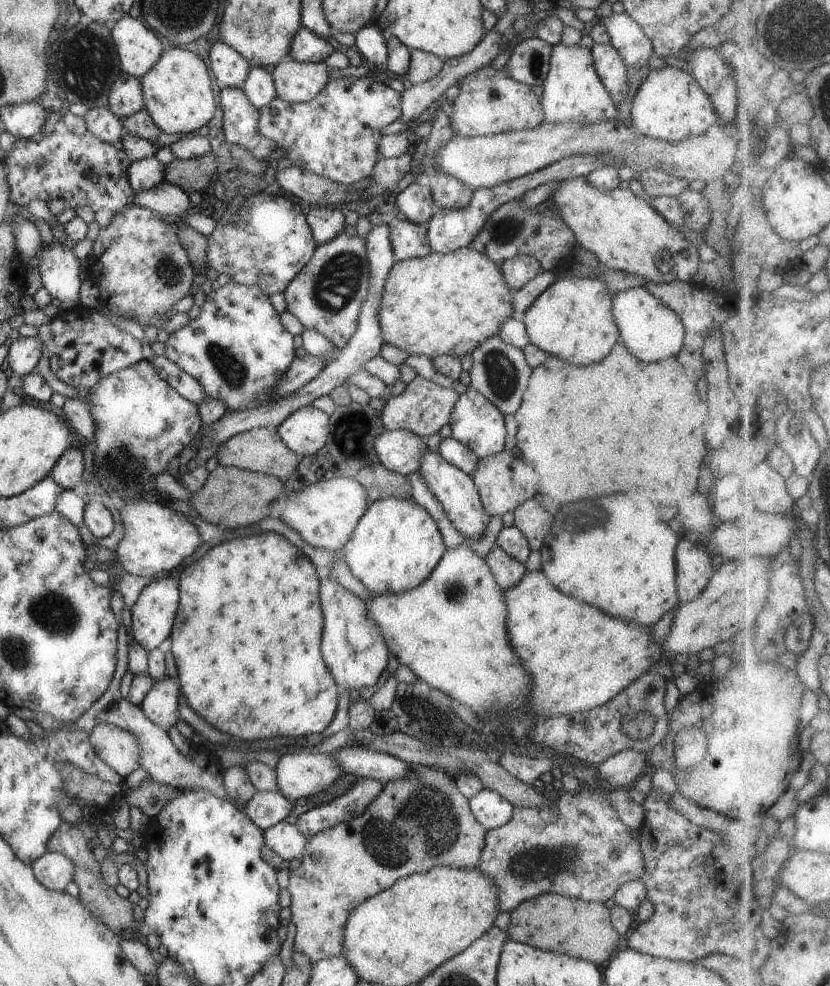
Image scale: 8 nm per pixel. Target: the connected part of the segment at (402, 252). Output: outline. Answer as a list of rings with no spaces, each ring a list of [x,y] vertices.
[[[401,216],[395,217],[389,224],[390,240],[397,261],[424,258],[431,253],[424,226],[419,226]]]

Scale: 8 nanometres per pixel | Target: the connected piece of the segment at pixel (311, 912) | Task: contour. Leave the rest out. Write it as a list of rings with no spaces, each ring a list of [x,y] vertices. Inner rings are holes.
[[[416,763],[408,766],[414,774],[387,782],[359,817],[307,839],[300,866],[290,871],[287,889],[291,896],[292,921],[296,926],[294,950],[313,963],[342,955],[349,914],[367,898],[390,888],[399,878],[425,873],[436,865],[473,869],[480,864],[487,830],[472,814],[469,799],[457,789],[455,780],[444,769]]]

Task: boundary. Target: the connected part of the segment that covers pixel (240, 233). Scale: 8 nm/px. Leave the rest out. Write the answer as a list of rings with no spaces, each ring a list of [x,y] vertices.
[[[252,192],[244,196],[239,211],[229,212],[207,237],[207,266],[228,274],[235,283],[258,286],[270,296],[286,290],[312,258],[317,245],[298,203],[287,195]]]

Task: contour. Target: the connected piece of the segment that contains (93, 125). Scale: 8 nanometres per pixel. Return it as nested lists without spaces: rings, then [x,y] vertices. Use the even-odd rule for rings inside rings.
[[[93,108],[83,116],[87,130],[101,141],[111,145],[120,146],[122,140],[123,121],[109,108]]]

